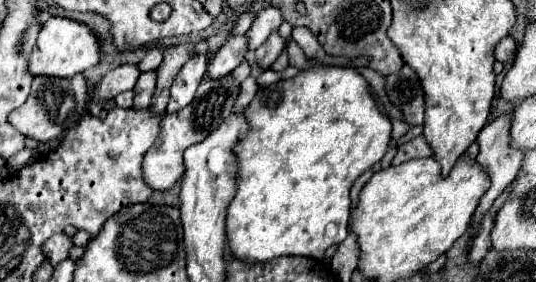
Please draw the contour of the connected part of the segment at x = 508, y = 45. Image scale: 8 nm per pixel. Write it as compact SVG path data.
M503 37L503 39L497 43L497 47L495 47L495 59L501 61L501 63L505 63L505 61L509 61L509 57L513 55L513 51L515 51L515 41L513 41L513 37Z

